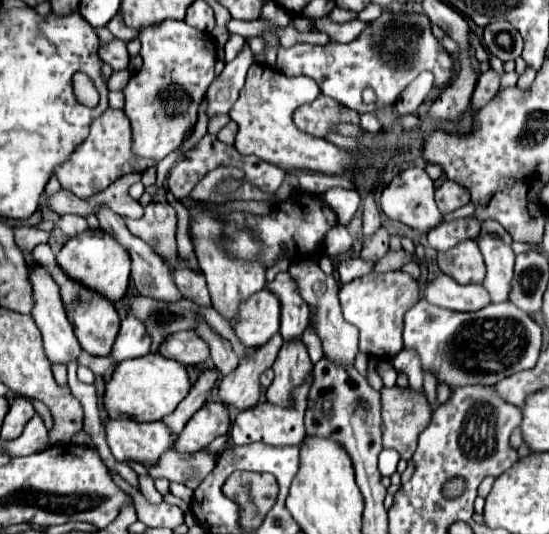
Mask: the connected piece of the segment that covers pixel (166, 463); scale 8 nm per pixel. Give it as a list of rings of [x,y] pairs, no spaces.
[[[175,450],[165,452],[157,462],[147,464],[147,472],[151,478],[167,478],[171,482],[181,482],[189,488],[197,488],[203,478],[215,468],[217,456],[195,452],[195,454],[179,454]]]

